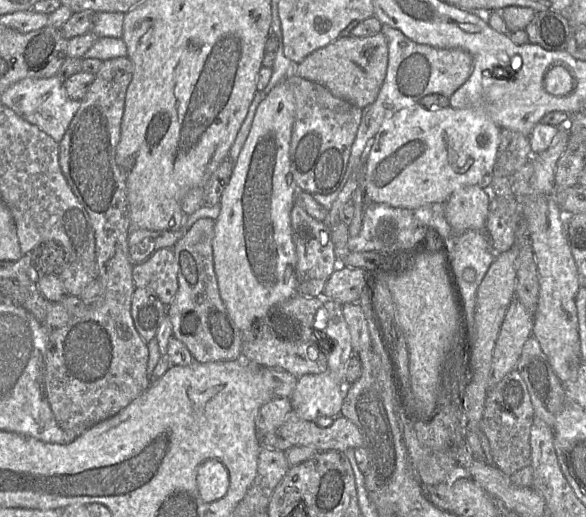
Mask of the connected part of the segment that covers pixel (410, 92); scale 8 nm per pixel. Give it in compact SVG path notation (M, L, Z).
M386 24L382 25L380 33L385 35L388 43L387 73L376 100L362 110L361 121L345 171L345 179L351 176L354 169L359 169L363 165L361 155L384 121L399 110L419 103L426 95L441 94L450 98L467 81L473 70L473 57L467 51L438 49L419 44L410 40L400 30Z

